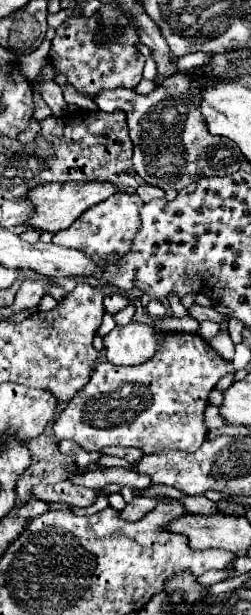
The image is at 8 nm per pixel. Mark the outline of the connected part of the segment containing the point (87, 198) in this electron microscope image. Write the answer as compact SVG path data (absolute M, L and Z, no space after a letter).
M44 183L28 191L28 199L34 207L34 213L30 215L28 223L24 223L24 227L58 233L70 227L86 209L108 199L114 193L116 193L116 187L110 183Z

